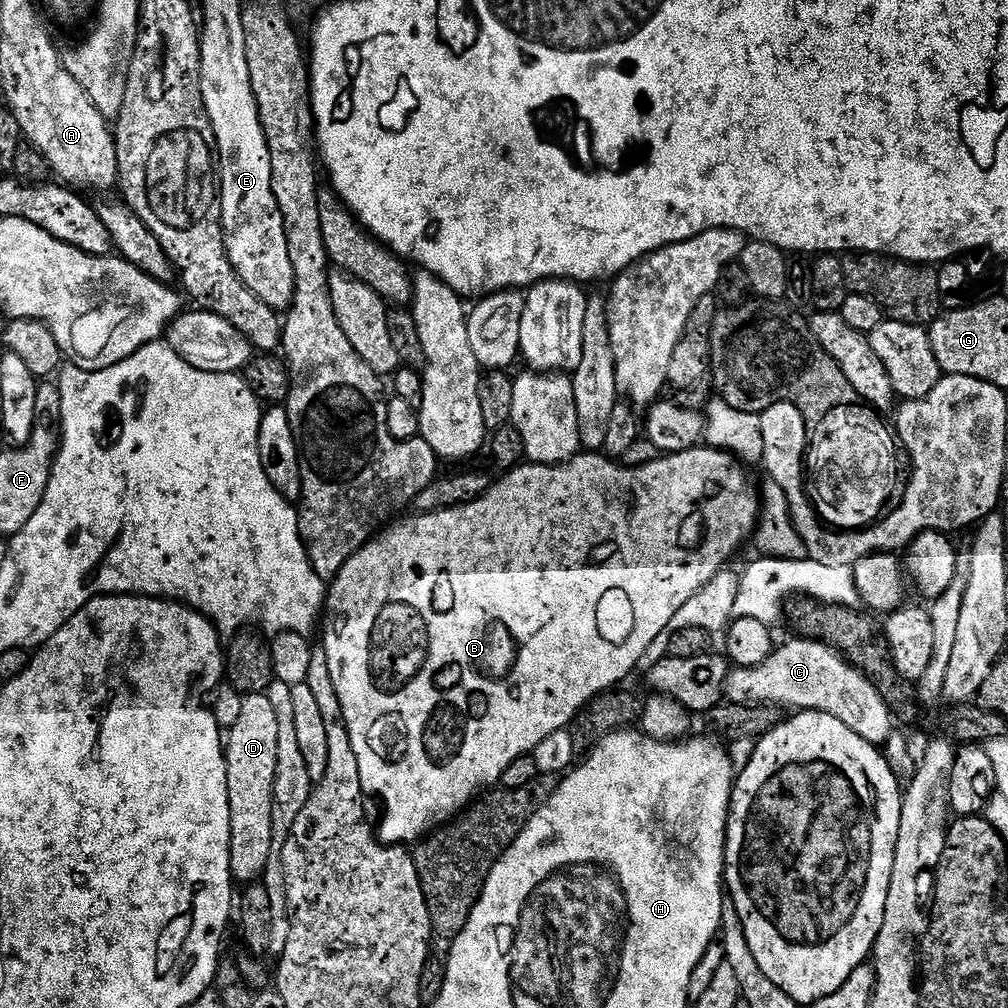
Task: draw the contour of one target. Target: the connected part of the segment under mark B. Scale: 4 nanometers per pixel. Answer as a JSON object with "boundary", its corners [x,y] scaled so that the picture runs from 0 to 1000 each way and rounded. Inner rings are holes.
{"boundary":[[[691,442],[682,444],[676,448],[666,450],[655,450],[644,460],[635,460],[632,464],[618,464],[618,459],[604,454],[599,450],[592,450],[583,446],[578,450],[572,450],[561,460],[529,460],[527,458],[517,459],[515,462],[501,467],[500,472],[491,477],[484,485],[481,492],[475,492],[473,496],[467,496],[464,500],[457,500],[455,504],[443,504],[438,508],[423,508],[420,510],[409,510],[406,516],[398,520],[390,519],[382,523],[372,534],[365,537],[360,544],[353,547],[339,562],[339,565],[333,574],[328,576],[323,587],[323,606],[319,611],[319,623],[321,619],[321,631],[325,634],[323,640],[323,657],[327,657],[327,673],[331,673],[331,685],[335,688],[335,696],[339,696],[339,708],[347,728],[347,736],[351,744],[351,752],[355,752],[355,768],[357,769],[357,781],[362,787],[370,786],[377,790],[381,797],[381,811],[375,817],[375,832],[382,839],[409,839],[414,836],[430,820],[439,819],[449,813],[457,804],[464,801],[473,793],[477,784],[487,783],[495,779],[500,770],[500,765],[511,756],[515,750],[523,751],[542,732],[542,728],[550,728],[563,723],[575,707],[579,699],[586,696],[594,687],[601,687],[612,682],[614,675],[619,675],[639,654],[645,637],[665,621],[665,613],[681,597],[688,591],[704,575],[708,569],[712,569],[723,559],[722,555],[738,540],[738,535],[745,533],[749,527],[750,517],[753,515],[754,492],[746,481],[742,480],[742,472],[739,461],[727,449],[705,442]]]}

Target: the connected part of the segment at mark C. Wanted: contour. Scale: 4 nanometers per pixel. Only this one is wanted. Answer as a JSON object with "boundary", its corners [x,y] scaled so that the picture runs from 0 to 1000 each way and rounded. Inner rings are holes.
{"boundary":[[[793,633],[794,635],[782,635],[778,640],[767,642],[766,647],[751,663],[735,663],[727,666],[720,676],[720,690],[725,697],[753,700],[756,698],[783,698],[786,704],[799,706],[818,706],[831,716],[843,720],[847,728],[859,732],[865,738],[873,740],[880,735],[886,725],[885,714],[887,707],[881,697],[875,692],[875,688],[865,678],[857,672],[845,659],[841,658],[828,643],[822,643],[820,639],[805,633]]]}

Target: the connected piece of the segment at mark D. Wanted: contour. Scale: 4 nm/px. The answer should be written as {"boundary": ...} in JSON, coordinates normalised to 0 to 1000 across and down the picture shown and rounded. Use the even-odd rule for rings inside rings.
{"boundary":[[[248,687],[241,691],[236,716],[225,723],[226,787],[228,788],[228,859],[230,872],[245,879],[259,872],[266,852],[271,852],[270,784],[276,754],[276,711],[265,688]]]}

